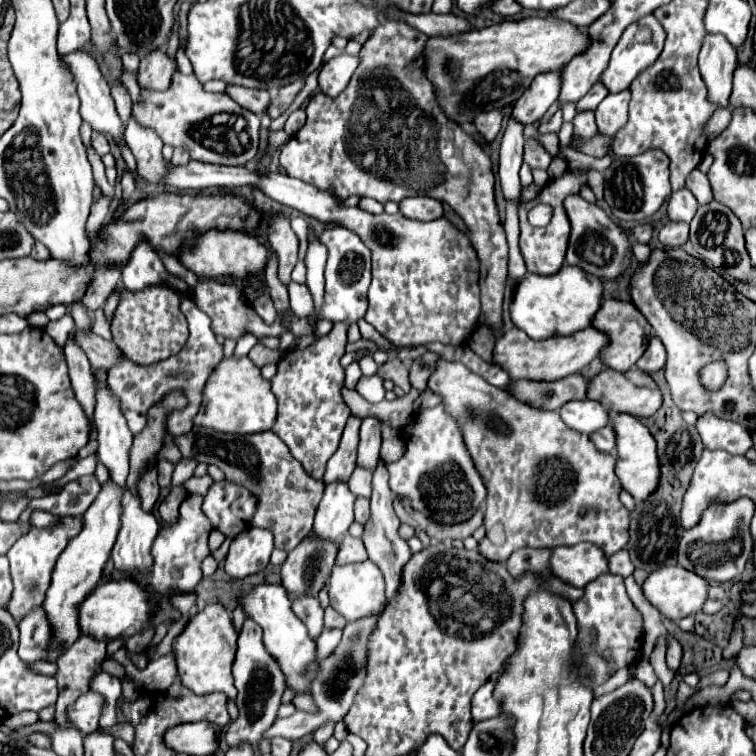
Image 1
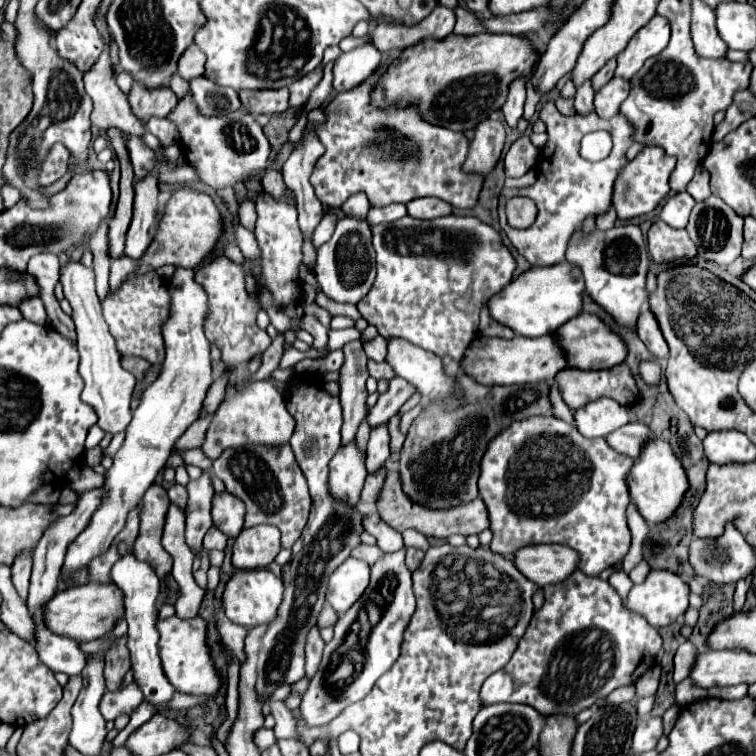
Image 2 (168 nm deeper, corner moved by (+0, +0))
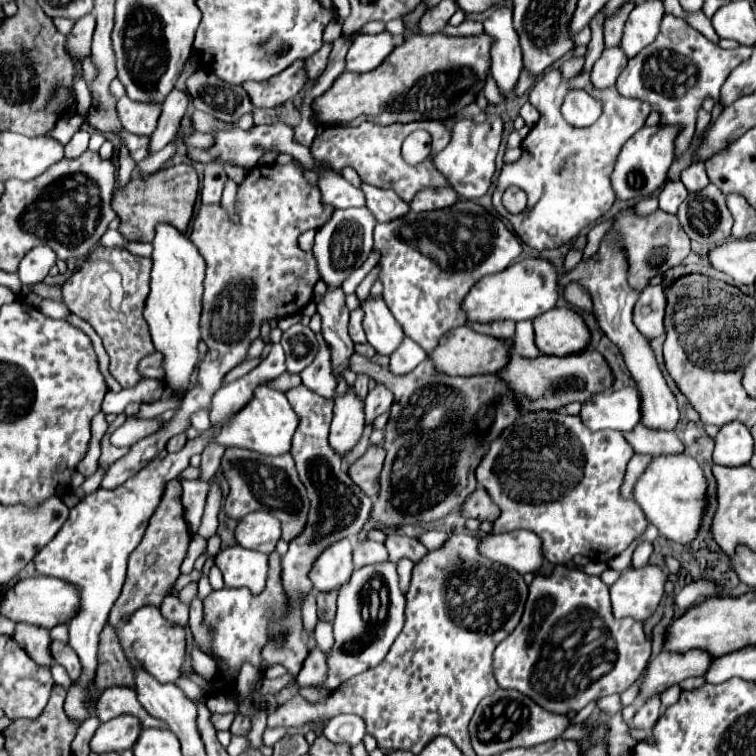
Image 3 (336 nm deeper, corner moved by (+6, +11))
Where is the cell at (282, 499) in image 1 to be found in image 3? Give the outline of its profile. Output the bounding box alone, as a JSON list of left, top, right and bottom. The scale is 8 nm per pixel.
[222,447,310,541]

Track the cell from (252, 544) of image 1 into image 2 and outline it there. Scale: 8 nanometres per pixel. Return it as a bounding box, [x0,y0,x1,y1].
[232,524,280,570]

